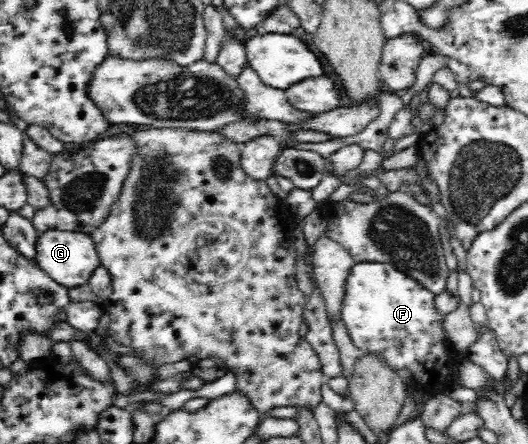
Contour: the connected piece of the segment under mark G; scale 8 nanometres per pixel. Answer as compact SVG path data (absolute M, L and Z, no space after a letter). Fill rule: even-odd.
M48 229L40 234L36 241L35 260L49 277L65 287L85 285L93 270L101 266L90 235L60 229Z

